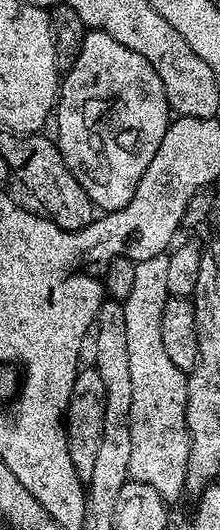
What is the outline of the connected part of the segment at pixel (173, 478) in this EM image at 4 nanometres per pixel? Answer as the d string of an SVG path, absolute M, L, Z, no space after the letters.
M165 254L157 255L151 259L139 259L134 264L136 269L136 277L133 278L132 293L128 293L128 297L122 303L124 309L124 326L128 329L128 369L132 376L132 405L130 406L130 432L132 433L131 456L128 457L128 469L130 470L130 479L136 483L144 485L152 485L152 489L156 489L156 493L160 493L160 497L168 505L174 505L181 495L184 495L186 488L186 465L188 459L188 449L190 448L190 438L188 437L188 429L186 428L186 376L187 372L176 369L176 365L172 365L167 351L164 350L164 341L160 338L160 317L164 311L164 305L169 296L167 286L167 270L168 259Z

